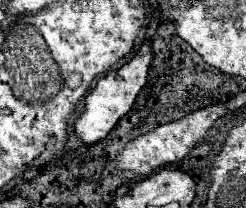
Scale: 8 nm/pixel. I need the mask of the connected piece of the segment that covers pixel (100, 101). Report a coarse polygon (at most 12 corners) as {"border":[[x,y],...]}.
{"border":[[149,45],[87,94],[75,122],[85,144],[103,140],[147,82]]}

